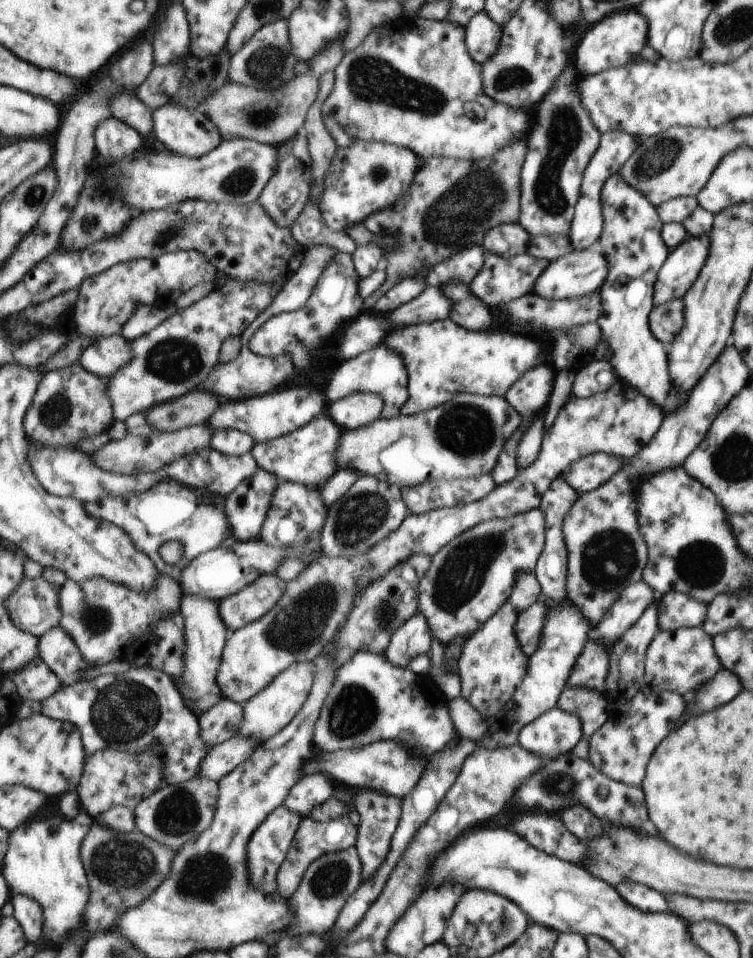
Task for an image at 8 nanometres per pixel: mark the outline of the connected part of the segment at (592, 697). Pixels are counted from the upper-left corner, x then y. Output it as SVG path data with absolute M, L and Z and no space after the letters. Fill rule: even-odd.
M567 686L557 697L556 707L576 714L583 726L583 736L577 750L583 754L589 737L607 720L606 700L599 691Z

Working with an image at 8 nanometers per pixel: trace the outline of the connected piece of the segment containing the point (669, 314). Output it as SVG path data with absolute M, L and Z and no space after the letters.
M681 299L657 305L648 314L648 326L652 334L657 334L657 340L661 344L671 344L675 340L675 334L680 332L683 326L684 303Z

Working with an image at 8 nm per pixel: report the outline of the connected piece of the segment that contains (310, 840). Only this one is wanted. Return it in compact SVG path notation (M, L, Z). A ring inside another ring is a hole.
M303 817L300 829L297 831L296 840L291 843L288 857L278 873L278 890L282 896L290 900L300 889L305 873L309 866L318 858L329 853L336 853L355 847L357 844L357 826L349 820L349 817L341 817L329 822L317 821L314 818Z

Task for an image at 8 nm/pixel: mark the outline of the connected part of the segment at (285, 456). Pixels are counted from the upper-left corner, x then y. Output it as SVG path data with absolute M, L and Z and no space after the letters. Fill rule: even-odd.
M323 412L307 426L302 426L288 435L280 436L275 441L256 443L251 453L270 473L276 474L280 481L291 481L321 491L324 484L339 470L336 456L340 450L340 438L343 429Z

